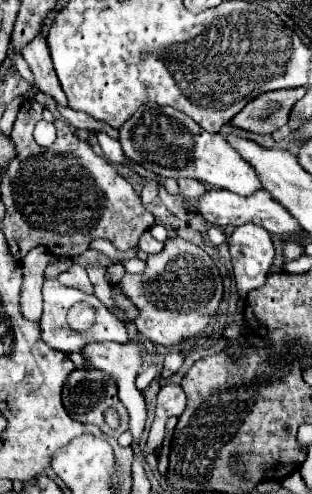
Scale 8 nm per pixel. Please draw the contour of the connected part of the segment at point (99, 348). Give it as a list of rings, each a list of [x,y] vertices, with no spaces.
[[[99,342],[99,344],[87,344],[87,348],[81,350],[83,358],[87,360],[89,366],[103,370],[107,374],[111,374],[115,378],[115,382],[119,384],[119,398],[125,404],[125,408],[129,410],[129,432],[133,436],[133,444],[131,448],[135,450],[141,442],[143,430],[145,430],[145,422],[147,422],[147,408],[145,408],[145,401],[136,385],[137,372],[141,368],[141,346],[137,342],[127,342],[127,344],[115,344],[115,342]]]

